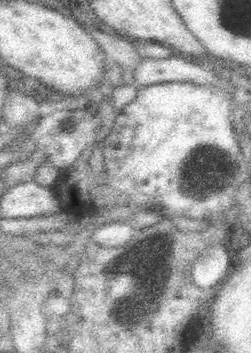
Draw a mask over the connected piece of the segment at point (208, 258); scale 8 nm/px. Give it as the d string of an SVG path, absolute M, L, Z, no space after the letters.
M210 246L193 261L191 278L195 280L195 284L199 288L209 290L209 288L217 286L223 278L227 278L229 264L231 264L231 260L223 246Z

